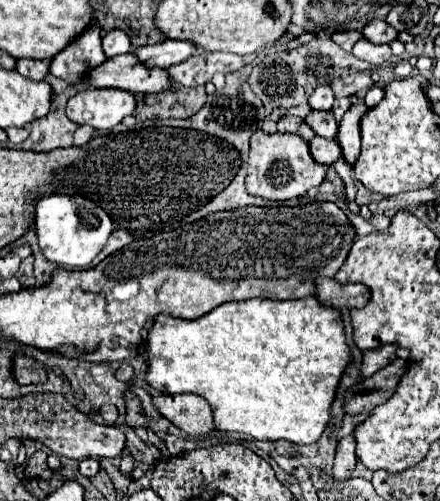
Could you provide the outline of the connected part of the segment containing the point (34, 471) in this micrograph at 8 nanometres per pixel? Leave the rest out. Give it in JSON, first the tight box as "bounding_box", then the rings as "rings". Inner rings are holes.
{"bounding_box":[27,452,51,480],"rings":[[[35,452],[33,456],[31,456],[31,460],[27,462],[27,476],[29,478],[43,478],[43,480],[49,480],[51,478],[51,470],[47,468],[47,462],[45,462],[45,458],[47,458],[47,454],[43,454],[43,452]]]}

